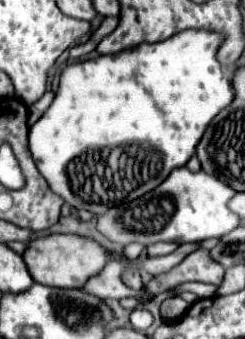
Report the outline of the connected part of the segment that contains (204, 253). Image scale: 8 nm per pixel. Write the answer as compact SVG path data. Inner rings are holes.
M197 250L189 254L173 270L155 276L145 288L147 288L147 294L153 298L155 294L167 292L183 282L205 282L205 284L219 286L223 282L223 274L225 274L225 268L211 258L209 250Z

